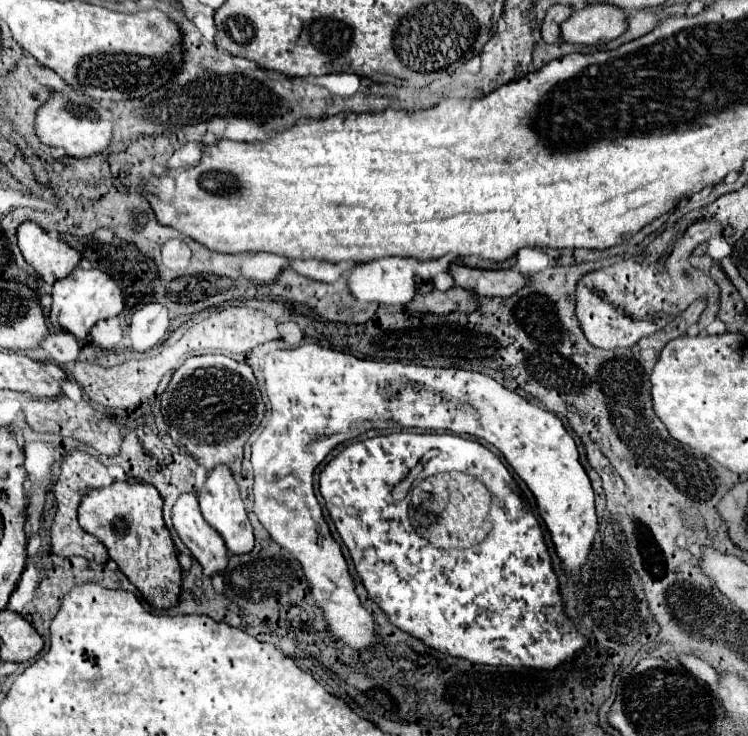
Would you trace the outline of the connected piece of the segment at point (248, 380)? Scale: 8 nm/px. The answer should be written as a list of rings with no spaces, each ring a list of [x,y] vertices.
[[[226,355],[188,357],[174,371],[166,391],[160,395],[160,405],[176,447],[190,453],[208,471],[224,463],[232,473],[240,473],[244,443],[258,429],[266,413],[252,369]]]

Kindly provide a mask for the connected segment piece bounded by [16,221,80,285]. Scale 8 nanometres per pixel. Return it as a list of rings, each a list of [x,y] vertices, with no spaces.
[[[24,221],[18,227],[16,237],[26,263],[30,263],[34,271],[50,285],[70,275],[80,261],[78,251],[64,241],[50,239],[46,231],[32,221]]]

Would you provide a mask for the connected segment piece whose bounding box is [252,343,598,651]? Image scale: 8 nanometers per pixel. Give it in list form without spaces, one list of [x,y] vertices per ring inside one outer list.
[[[300,345],[296,349],[280,349],[266,355],[264,363],[266,391],[272,405],[272,417],[268,427],[252,445],[252,467],[254,467],[254,513],[258,521],[266,527],[272,539],[288,549],[304,569],[306,579],[310,581],[312,595],[318,605],[322,605],[326,625],[330,631],[350,643],[354,649],[370,647],[370,613],[358,605],[358,595],[354,591],[354,581],[348,573],[346,559],[340,551],[340,545],[332,539],[330,529],[322,517],[322,509],[316,501],[312,479],[316,465],[342,441],[354,439],[368,429],[384,429],[390,421],[400,427],[418,427],[432,431],[452,431],[458,435],[476,435],[492,443],[516,475],[528,485],[538,503],[538,513],[544,519],[556,551],[562,559],[562,565],[568,573],[574,573],[586,561],[594,531],[598,529],[596,511],[594,511],[594,491],[584,467],[578,461],[578,449],[570,433],[564,429],[562,421],[540,409],[520,395],[508,391],[498,381],[484,373],[466,371],[466,369],[434,369],[422,365],[404,365],[404,363],[384,363],[358,359],[350,353],[326,349],[320,345]]]

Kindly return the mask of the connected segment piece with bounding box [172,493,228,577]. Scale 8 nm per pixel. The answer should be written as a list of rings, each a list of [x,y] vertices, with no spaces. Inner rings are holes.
[[[184,493],[176,501],[176,505],[172,507],[172,523],[178,537],[198,559],[208,577],[226,569],[228,549],[224,545],[224,539],[204,521],[196,495]]]

